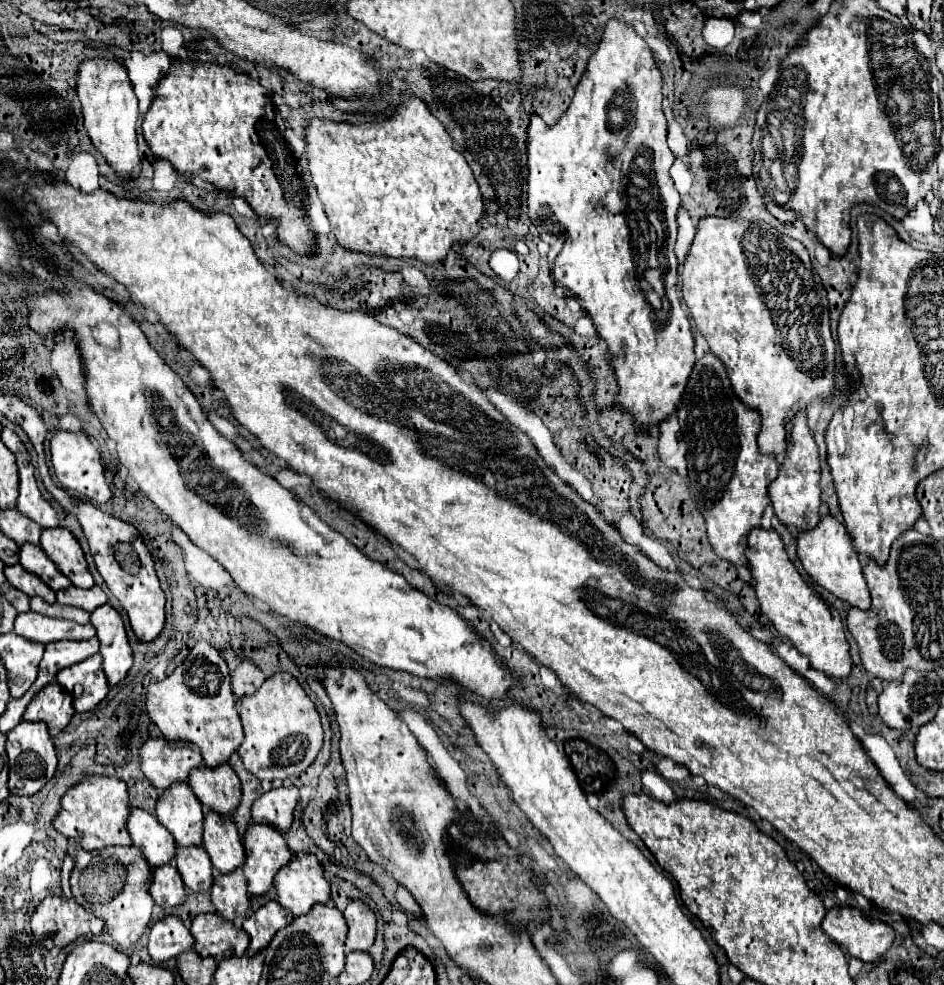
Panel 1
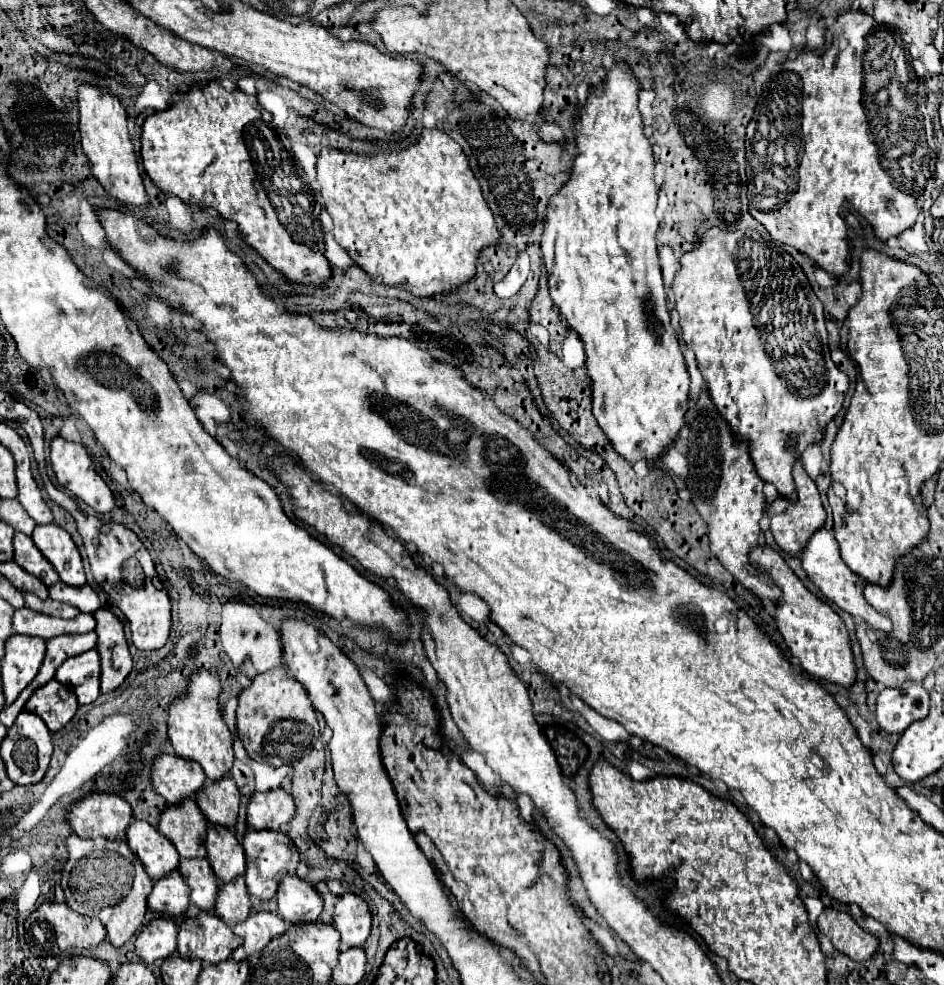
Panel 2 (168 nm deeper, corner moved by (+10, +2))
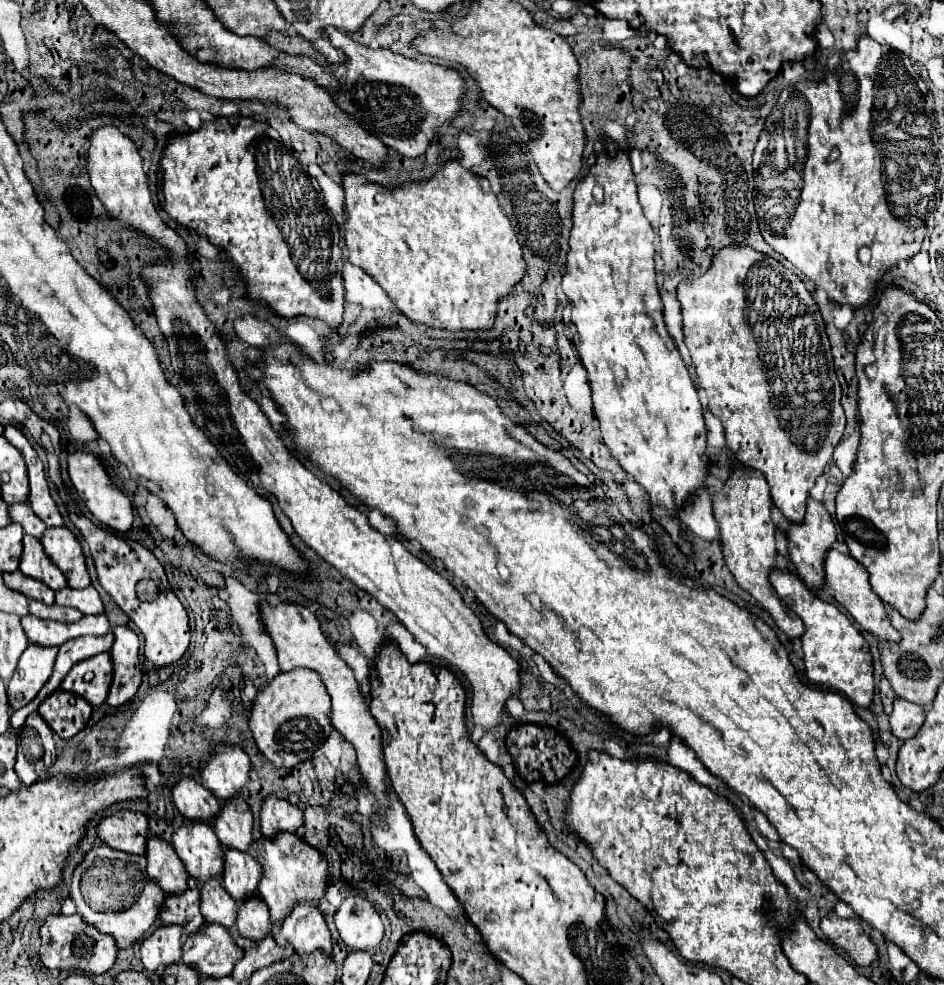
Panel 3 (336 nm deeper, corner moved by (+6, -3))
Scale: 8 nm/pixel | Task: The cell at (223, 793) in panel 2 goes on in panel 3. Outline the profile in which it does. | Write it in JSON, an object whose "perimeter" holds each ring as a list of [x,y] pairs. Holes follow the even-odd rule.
{"perimeter":[[[237,797],[223,805],[221,813],[213,821],[215,835],[227,849],[249,851],[253,843],[253,815],[249,805],[245,803],[245,811],[237,807]]]}

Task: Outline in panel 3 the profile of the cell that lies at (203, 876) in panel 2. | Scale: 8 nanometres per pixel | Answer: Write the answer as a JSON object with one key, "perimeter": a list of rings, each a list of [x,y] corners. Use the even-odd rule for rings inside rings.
{"perimeter":[[[209,879],[201,885],[201,913],[207,923],[219,923],[219,925],[231,929],[237,919],[237,907],[239,907],[237,901],[225,891],[221,879]]]}

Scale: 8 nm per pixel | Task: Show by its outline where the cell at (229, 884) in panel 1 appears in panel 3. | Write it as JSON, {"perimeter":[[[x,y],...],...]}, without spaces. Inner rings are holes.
{"perimeter":[[[251,897],[247,901],[239,903],[239,917],[235,929],[245,939],[265,939],[265,935],[271,935],[271,917],[269,907],[257,897]]]}

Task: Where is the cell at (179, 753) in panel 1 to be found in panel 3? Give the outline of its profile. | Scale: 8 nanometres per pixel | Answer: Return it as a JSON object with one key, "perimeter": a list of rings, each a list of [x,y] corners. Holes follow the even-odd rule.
{"perimeter":[[[191,777],[179,781],[173,787],[173,801],[179,813],[191,821],[211,823],[217,811],[221,811],[221,801],[217,801],[217,797],[209,789],[205,789]]]}

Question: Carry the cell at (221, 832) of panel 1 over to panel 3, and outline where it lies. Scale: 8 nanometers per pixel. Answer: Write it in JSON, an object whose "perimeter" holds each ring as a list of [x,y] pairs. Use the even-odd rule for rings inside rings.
{"perimeter":[[[229,849],[225,853],[223,885],[235,901],[245,901],[249,895],[257,893],[257,883],[261,881],[261,865],[249,853]]]}

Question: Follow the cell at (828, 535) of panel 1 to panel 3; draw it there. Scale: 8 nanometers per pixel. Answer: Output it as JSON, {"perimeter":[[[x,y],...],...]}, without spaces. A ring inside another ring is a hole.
{"perimeter":[[[831,549],[825,559],[825,583],[827,583],[827,587],[831,587],[835,591],[835,599],[851,613],[851,617],[855,619],[855,623],[861,625],[861,629],[877,635],[883,641],[891,641],[891,643],[901,641],[901,633],[891,625],[883,601],[871,589],[869,573],[853,557]]]}

